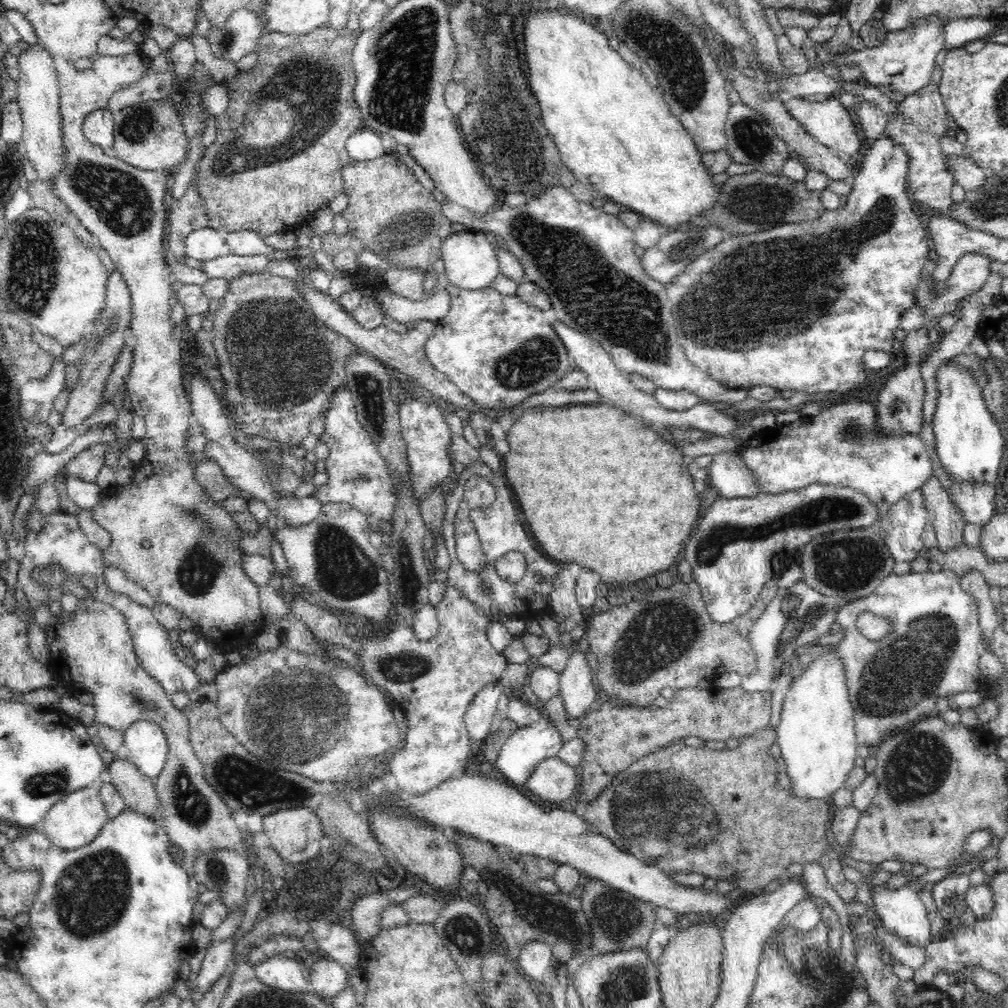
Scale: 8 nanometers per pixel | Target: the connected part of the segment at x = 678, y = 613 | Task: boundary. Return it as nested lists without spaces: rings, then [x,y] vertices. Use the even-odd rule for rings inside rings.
[[[777,578],[769,580],[760,591],[754,604],[743,616],[730,622],[716,622],[705,607],[697,582],[676,580],[670,588],[660,588],[644,596],[642,600],[611,605],[605,612],[595,612],[593,618],[585,622],[590,650],[596,654],[598,662],[598,684],[604,690],[604,697],[622,698],[637,707],[651,706],[662,688],[673,690],[694,688],[700,680],[716,680],[723,672],[737,672],[741,677],[756,670],[756,651],[750,645],[750,632],[756,620],[766,610],[766,606],[776,598],[779,589]]]

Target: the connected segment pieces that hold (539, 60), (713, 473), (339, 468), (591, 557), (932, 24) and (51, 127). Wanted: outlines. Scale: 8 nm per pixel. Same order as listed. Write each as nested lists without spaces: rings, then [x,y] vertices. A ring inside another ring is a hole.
[[[543,5],[540,11],[528,12],[524,14],[521,21],[521,28],[524,29],[524,53],[528,61],[528,77],[531,78],[530,85],[532,92],[539,102],[541,119],[544,128],[551,134],[553,142],[557,145],[557,152],[560,154],[563,163],[576,175],[576,178],[590,187],[590,190],[598,190],[601,197],[608,196],[614,202],[624,204],[632,208],[634,212],[644,214],[644,218],[652,218],[658,224],[666,228],[676,228],[684,222],[688,222],[692,216],[698,216],[708,210],[718,198],[721,184],[712,183],[712,173],[703,164],[702,153],[699,146],[692,141],[691,134],[683,127],[683,124],[670,112],[667,102],[664,100],[663,93],[648,84],[646,78],[630,67],[626,60],[618,52],[614,52],[608,44],[608,38],[596,30],[593,22],[580,20],[578,16],[569,16],[566,12],[562,13],[559,9]]]
[[[724,451],[713,454],[713,461],[707,467],[707,486],[711,487],[716,494],[722,497],[756,497],[762,495],[763,492],[758,491],[758,485],[748,468],[744,466],[738,451]]]
[[[346,386],[339,388],[336,396],[331,400],[331,406],[327,408],[326,414],[322,416],[324,431],[319,435],[319,440],[323,440],[329,448],[329,455],[325,460],[325,472],[328,475],[328,482],[322,488],[315,490],[315,496],[322,504],[348,503],[367,517],[367,522],[371,531],[379,533],[382,522],[389,522],[395,516],[395,509],[399,506],[392,475],[388,471],[386,459],[380,455],[378,447],[372,444],[370,433],[360,425],[350,389]]]
[[[606,403],[601,405],[556,405],[548,406],[548,408],[544,408],[544,406],[548,405],[541,405],[540,408],[528,408],[510,423],[509,428],[512,428],[508,432],[510,452],[504,458],[508,484],[514,490],[514,498],[518,500],[540,550],[544,550],[544,554],[548,554],[549,558],[552,556],[556,560],[572,560],[572,562],[578,562],[580,566],[584,566],[592,572],[598,572],[602,576],[602,582],[606,582],[606,584],[620,584],[622,586],[629,583],[636,586],[640,579],[654,576],[656,572],[662,572],[662,570],[668,570],[676,562],[676,556],[680,554],[684,542],[692,534],[694,520],[698,520],[698,512],[700,512],[700,498],[694,492],[694,478],[690,476],[693,468],[682,450],[676,444],[666,441],[657,432],[657,429],[646,425],[640,417]]]
[[[929,14],[928,17],[918,18],[912,26],[901,29],[899,32],[888,34],[886,41],[877,48],[852,50],[846,54],[838,54],[832,58],[834,66],[840,64],[858,64],[864,72],[868,85],[890,87],[891,90],[911,95],[931,83],[931,76],[936,68],[936,55],[944,48],[945,20],[941,14]]]
[[[30,44],[27,51],[17,57],[19,74],[16,76],[18,96],[23,120],[23,140],[21,145],[36,169],[37,179],[42,182],[52,173],[56,173],[63,161],[62,133],[60,120],[59,81],[54,56],[40,44]]]

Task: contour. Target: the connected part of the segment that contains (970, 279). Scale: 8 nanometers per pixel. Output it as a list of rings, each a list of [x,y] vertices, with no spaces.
[[[978,253],[963,254],[952,268],[946,281],[937,284],[939,297],[934,300],[930,293],[930,281],[921,280],[916,289],[916,305],[925,312],[925,322],[929,318],[950,314],[960,300],[979,292],[989,278],[990,257]]]

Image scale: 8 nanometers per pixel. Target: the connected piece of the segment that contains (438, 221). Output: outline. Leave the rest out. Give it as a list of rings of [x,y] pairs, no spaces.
[[[386,153],[369,161],[350,160],[344,166],[342,175],[343,192],[348,195],[348,206],[343,211],[343,216],[348,223],[349,234],[385,262],[394,262],[396,270],[420,270],[425,273],[427,268],[432,268],[433,262],[440,258],[441,241],[454,232],[452,228],[456,228],[456,224],[445,218],[442,205],[434,199],[432,191],[422,187],[414,171]]]

